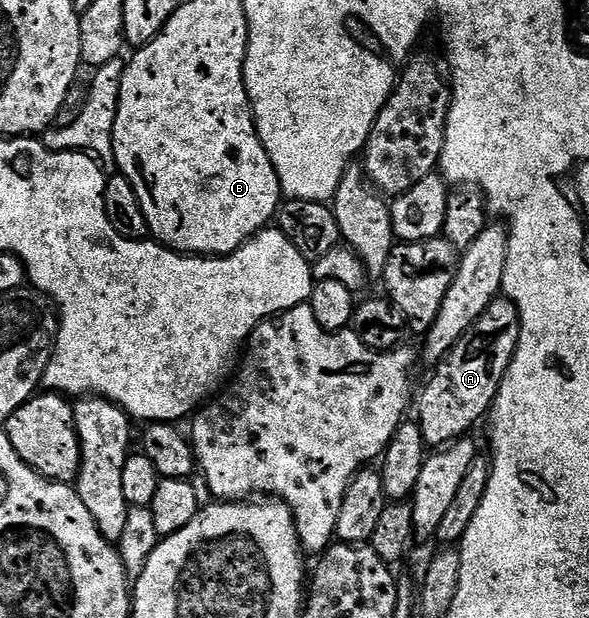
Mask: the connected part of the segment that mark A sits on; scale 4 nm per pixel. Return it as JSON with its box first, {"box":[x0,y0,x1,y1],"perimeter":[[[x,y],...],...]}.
{"box":[417,297,519,445],"perimeter":[[[505,297],[495,299],[434,368],[423,392],[418,392],[417,422],[428,445],[446,445],[464,438],[479,418],[486,416],[499,392],[519,344],[519,310]]]}

